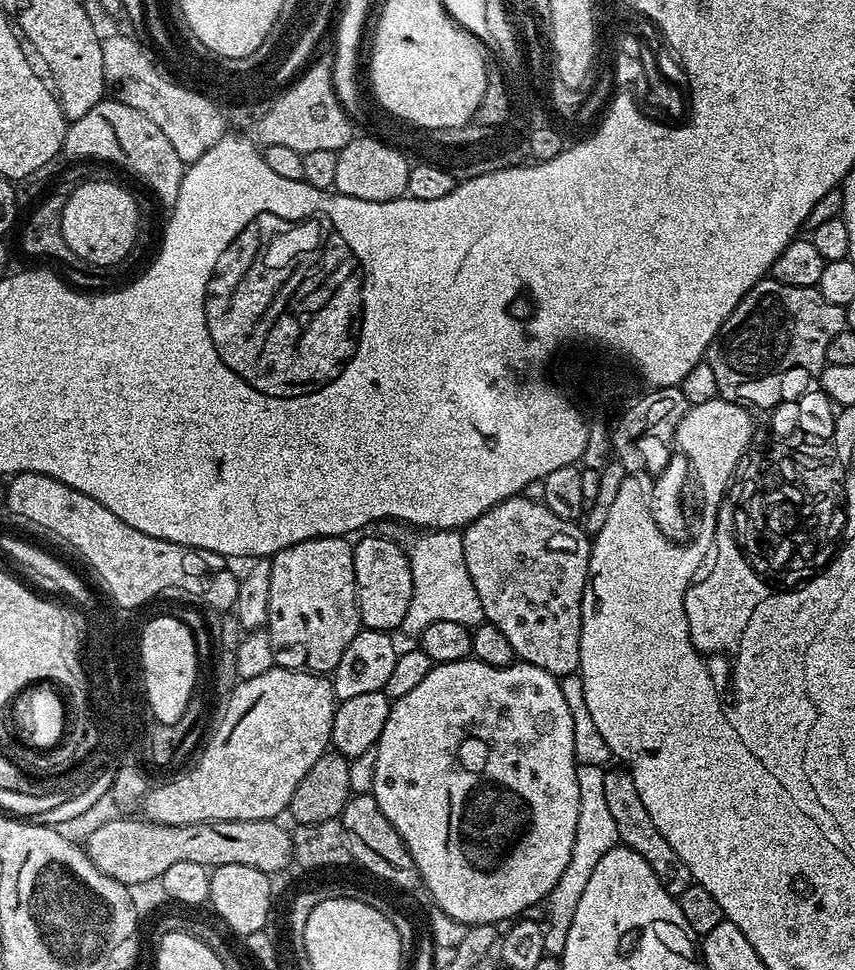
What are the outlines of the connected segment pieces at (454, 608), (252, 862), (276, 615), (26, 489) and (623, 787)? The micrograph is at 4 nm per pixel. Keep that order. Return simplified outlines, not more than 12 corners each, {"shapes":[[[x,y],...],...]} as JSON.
{"shapes":[[[463,535],[402,540],[414,578],[402,632],[485,623]],[[114,818],[86,838],[120,884],[174,862],[275,874],[292,850],[276,820],[186,826]],[[353,545],[271,557],[279,667],[331,674],[362,631]],[[37,472],[7,481],[14,515],[84,555],[113,605],[176,588],[231,609],[217,552],[150,538]],[[605,771],[606,808],[619,843],[642,854],[679,898],[694,883],[654,826],[634,778]]]}

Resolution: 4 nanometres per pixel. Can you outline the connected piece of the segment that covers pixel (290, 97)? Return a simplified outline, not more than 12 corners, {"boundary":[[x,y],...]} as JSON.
{"boundary":[[313,59],[254,127],[264,146],[339,152],[353,117]]}

